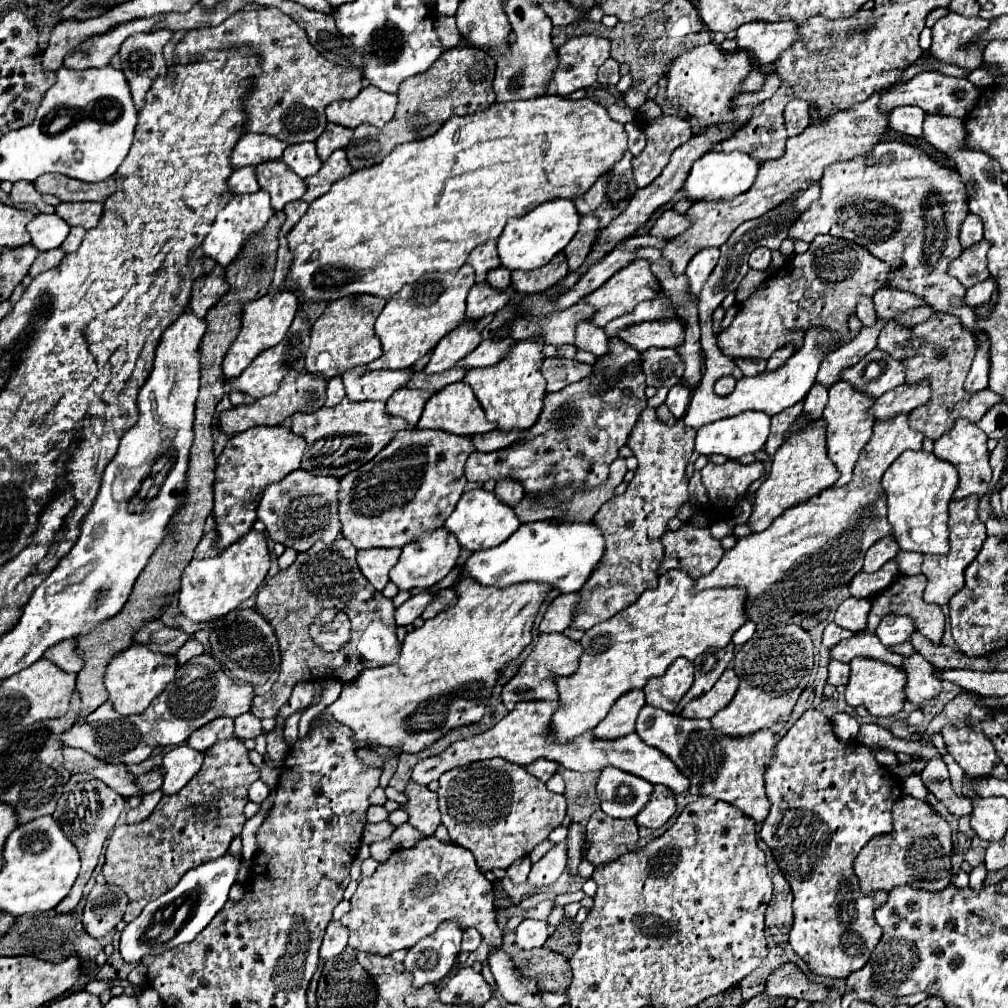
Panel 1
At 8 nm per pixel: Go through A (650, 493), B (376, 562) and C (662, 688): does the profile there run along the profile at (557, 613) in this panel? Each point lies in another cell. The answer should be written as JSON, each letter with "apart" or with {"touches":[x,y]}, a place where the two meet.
{"A":{"touches":[576,608]},"B":"apart","C":"apart"}

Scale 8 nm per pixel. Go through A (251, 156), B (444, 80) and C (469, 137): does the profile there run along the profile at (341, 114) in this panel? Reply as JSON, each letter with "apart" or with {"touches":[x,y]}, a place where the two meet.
{"A":"apart","B":{"touches":[385,123]},"C":"apart"}

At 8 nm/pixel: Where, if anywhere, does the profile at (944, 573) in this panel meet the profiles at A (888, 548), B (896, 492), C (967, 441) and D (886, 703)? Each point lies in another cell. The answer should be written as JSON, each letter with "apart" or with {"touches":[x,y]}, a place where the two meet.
{"A":"apart","B":{"touches":[948,534]},"C":{"touches":[966,497]},"D":"apart"}

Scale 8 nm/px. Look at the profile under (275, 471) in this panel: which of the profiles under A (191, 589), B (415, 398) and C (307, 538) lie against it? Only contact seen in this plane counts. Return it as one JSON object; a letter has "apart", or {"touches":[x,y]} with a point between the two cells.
{"A":{"touches":[231,543]},"B":"apart","C":{"touches":[270,484]}}

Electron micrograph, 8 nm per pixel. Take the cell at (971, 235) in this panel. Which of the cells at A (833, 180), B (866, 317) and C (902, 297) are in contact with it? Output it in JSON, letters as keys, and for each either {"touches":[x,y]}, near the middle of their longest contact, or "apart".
{"A":{"touches":[959,231]},"B":"apart","C":"apart"}

